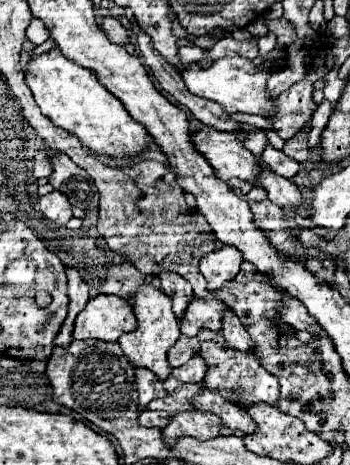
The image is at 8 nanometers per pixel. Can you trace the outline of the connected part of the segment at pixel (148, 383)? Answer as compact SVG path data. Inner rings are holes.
M135 370L135 382L137 382L137 390L139 390L141 410L145 410L151 400L167 396L163 382L159 382L159 378L155 378L149 370Z

